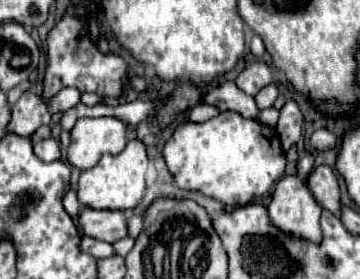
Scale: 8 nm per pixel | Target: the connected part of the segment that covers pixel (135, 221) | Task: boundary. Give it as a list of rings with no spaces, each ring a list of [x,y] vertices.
[[[130,213],[130,215],[128,215],[128,233],[130,233],[130,237],[136,239],[136,237],[142,233],[142,229],[144,229],[144,221],[142,221],[142,217]]]

